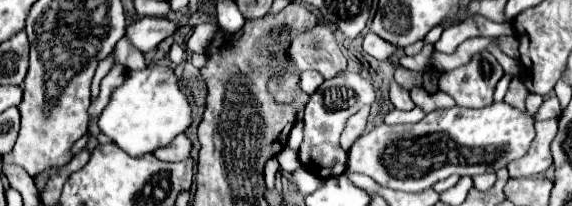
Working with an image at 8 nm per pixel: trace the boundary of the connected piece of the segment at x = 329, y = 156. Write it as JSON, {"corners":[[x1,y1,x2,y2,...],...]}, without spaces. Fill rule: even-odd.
{"corners":[[343,72,335,78,325,80,317,92,309,98,305,106,305,128,303,128,303,142,299,148,299,160,305,170,317,174,319,178,339,176,347,168,347,154,339,146,339,134,343,132,347,120,359,112,363,106,371,106,375,102,375,88,373,84,357,72]]}

